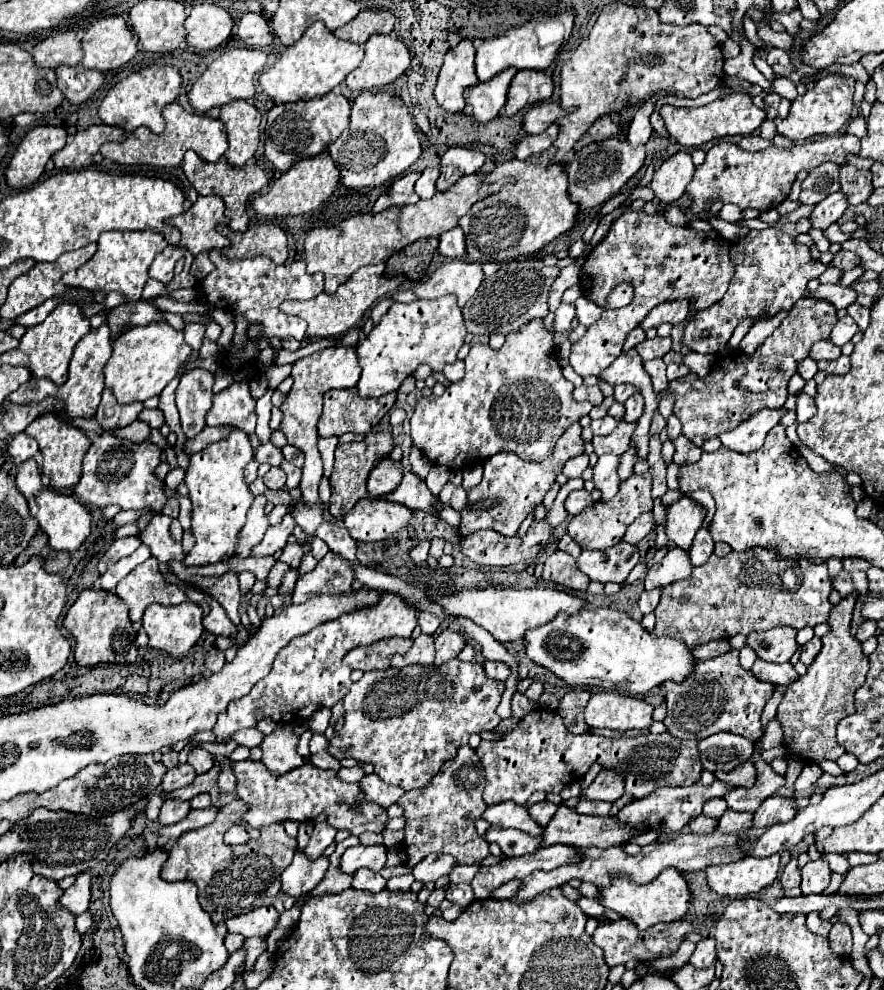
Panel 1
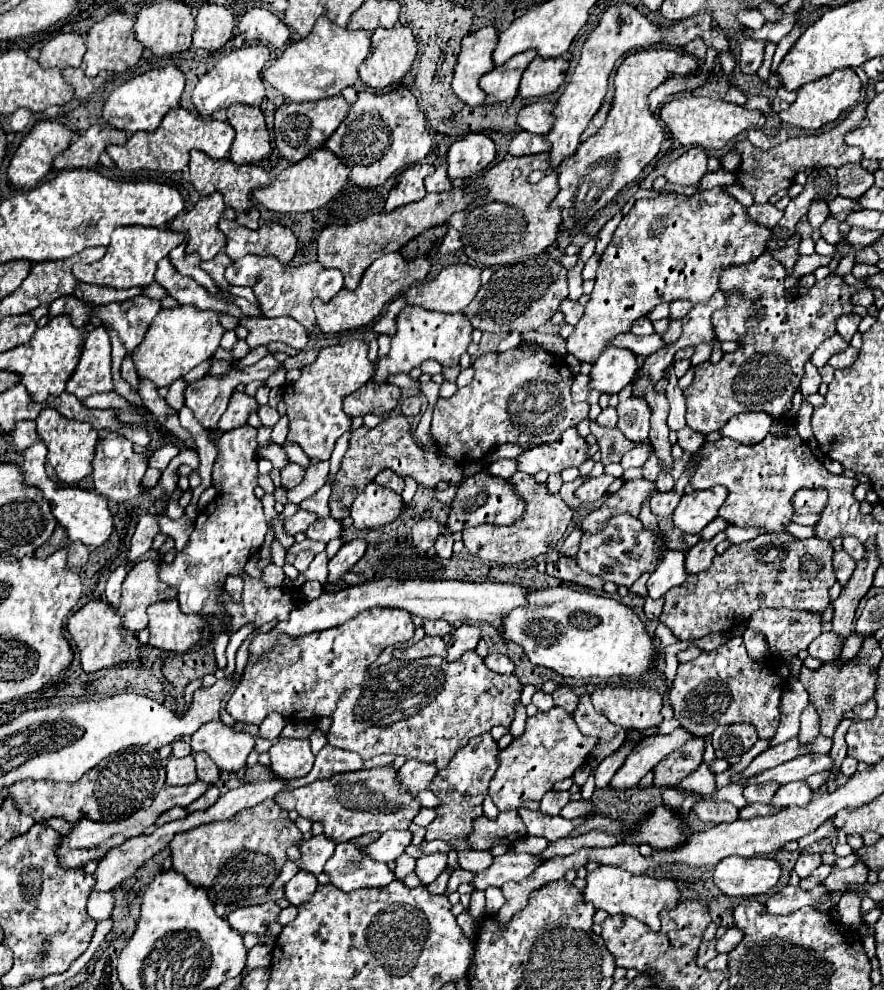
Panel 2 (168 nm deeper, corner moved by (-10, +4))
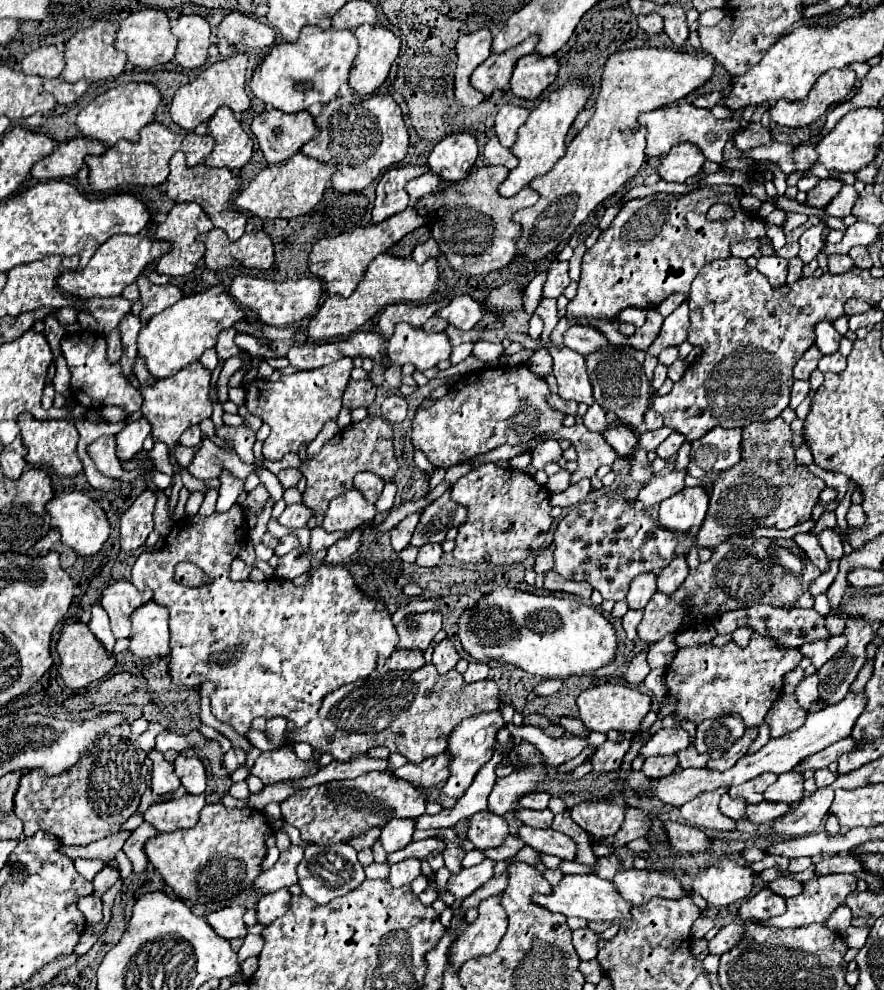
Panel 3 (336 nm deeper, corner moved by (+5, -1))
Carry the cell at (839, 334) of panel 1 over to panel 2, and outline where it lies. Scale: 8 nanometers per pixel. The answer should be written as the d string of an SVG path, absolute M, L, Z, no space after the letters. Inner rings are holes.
M845 314L845 316L841 316L837 320L837 332L849 342L851 336L857 332L859 322L861 322L861 316L857 316L857 314Z

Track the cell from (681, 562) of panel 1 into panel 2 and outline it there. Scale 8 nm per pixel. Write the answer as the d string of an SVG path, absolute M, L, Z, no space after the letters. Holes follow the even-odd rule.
M667 550L647 582L647 592L651 598L661 598L669 588L681 586L687 576L685 554L681 550Z

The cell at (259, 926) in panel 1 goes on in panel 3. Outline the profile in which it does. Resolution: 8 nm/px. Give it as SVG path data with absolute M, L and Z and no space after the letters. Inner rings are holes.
M230 905L224 909L218 909L206 917L210 927L224 939L234 939L234 937L244 937L246 935L246 925L242 921L246 907L240 905Z

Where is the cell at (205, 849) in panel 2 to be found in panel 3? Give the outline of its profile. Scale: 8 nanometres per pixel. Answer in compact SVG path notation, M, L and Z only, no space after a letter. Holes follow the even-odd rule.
M222 803L206 805L192 829L160 833L144 843L144 853L176 897L188 903L226 901L252 883L266 855L266 839L272 827L254 809L226 809Z

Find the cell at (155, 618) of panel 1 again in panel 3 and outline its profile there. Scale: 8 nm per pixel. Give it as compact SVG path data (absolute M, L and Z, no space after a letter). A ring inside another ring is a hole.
M148 601L132 613L132 637L128 649L142 659L170 655L168 609L164 605Z

